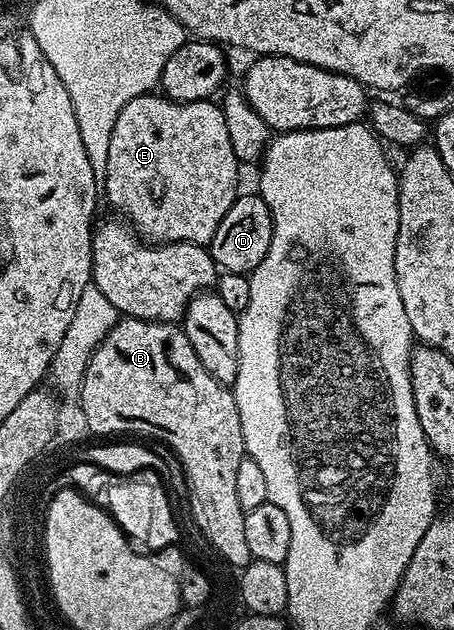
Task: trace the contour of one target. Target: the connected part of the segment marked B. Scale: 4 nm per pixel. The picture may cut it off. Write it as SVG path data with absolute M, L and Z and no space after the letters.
M123 316L90 356L80 396L80 414L90 418L95 435L155 433L164 444L170 445L182 464L181 472L185 474L193 528L201 533L203 542L210 544L228 564L237 567L250 564L252 558L244 535L246 510L240 507L240 499L236 499L236 474L240 459L246 456L240 411L233 392L204 371L204 363L200 363L196 351L192 351L192 343L188 343L188 335L181 324Z

